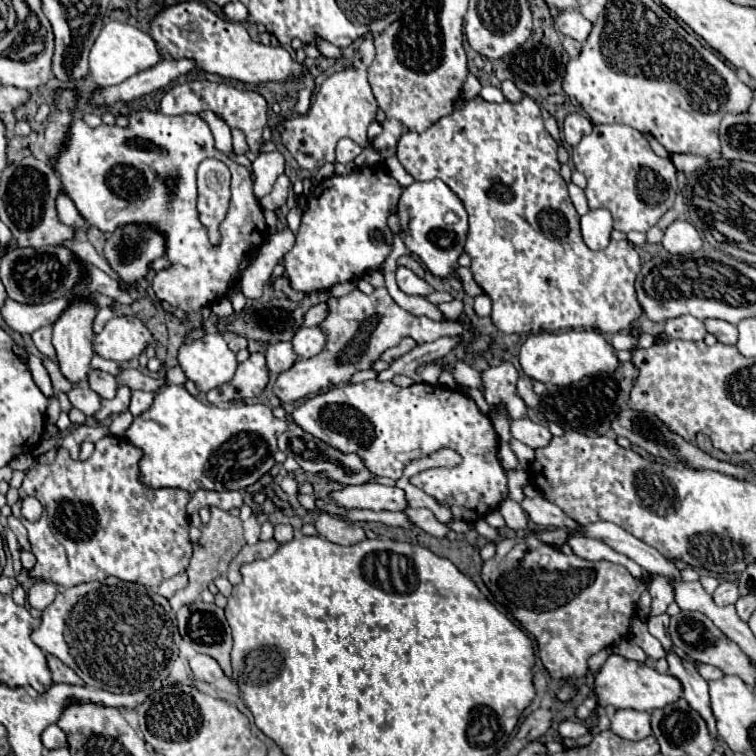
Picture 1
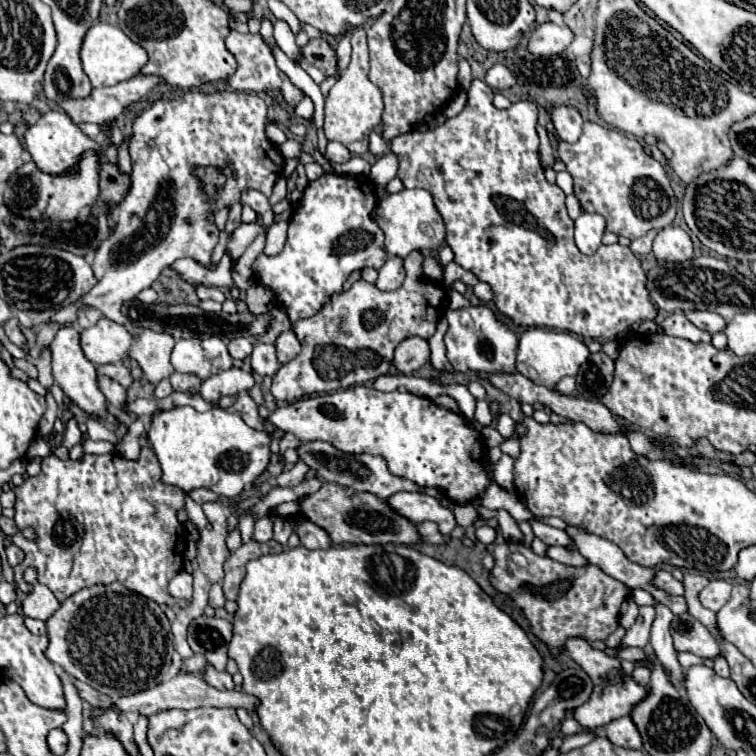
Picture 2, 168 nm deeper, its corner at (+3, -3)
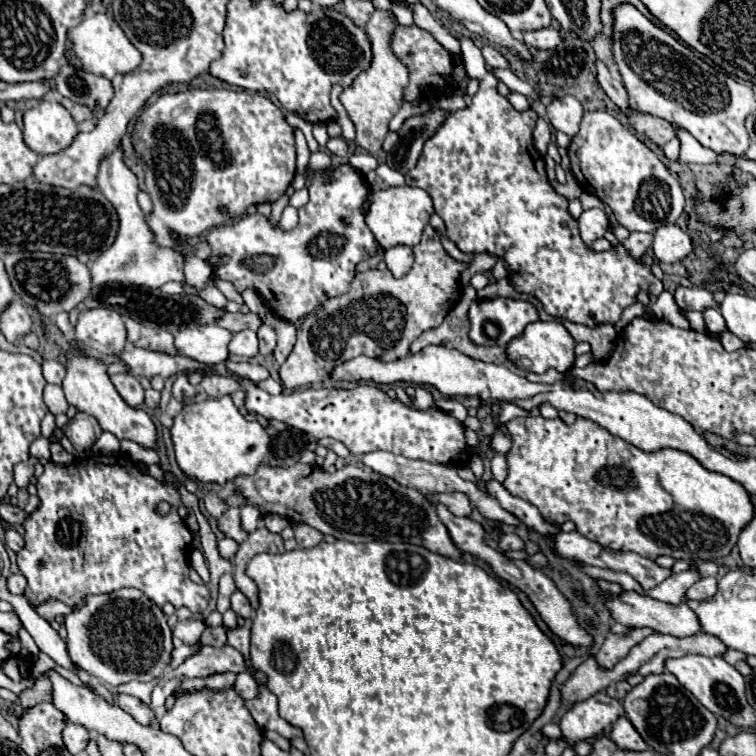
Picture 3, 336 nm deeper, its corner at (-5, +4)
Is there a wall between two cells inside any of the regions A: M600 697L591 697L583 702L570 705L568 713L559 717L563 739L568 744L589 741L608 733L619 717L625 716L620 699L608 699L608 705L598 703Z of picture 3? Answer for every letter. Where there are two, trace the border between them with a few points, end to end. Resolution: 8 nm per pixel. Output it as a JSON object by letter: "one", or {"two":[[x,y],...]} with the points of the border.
{"A":"one"}

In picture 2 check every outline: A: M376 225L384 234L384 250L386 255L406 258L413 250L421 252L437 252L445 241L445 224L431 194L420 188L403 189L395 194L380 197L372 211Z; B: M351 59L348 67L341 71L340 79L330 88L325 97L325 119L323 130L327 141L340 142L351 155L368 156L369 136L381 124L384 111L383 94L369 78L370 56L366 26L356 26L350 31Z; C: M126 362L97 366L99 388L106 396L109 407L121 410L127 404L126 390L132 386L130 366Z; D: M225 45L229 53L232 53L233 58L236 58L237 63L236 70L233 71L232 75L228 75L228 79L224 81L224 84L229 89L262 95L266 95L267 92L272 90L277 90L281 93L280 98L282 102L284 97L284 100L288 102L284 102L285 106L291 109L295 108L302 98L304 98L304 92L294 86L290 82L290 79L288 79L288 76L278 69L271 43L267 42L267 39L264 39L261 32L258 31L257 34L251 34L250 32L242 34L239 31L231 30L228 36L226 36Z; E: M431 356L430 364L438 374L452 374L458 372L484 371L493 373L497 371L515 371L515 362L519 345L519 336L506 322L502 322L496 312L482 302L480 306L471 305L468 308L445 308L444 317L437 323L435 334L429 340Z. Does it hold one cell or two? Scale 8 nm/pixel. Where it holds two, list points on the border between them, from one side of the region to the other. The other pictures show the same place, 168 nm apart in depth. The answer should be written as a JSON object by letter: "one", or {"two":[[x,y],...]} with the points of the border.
{"A":"one","B":"one","C":{"two":[[99,376],[111,377],[126,389]]},"D":"one","E":{"two":[[445,316],[448,327],[443,334],[442,340],[446,348],[446,357],[454,369]]}}

